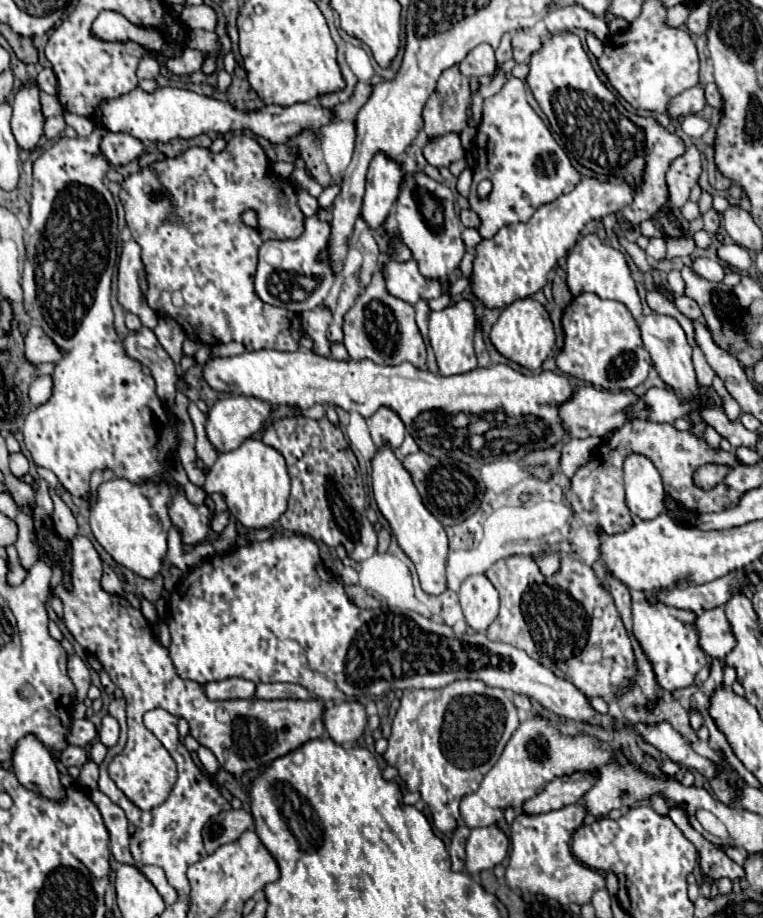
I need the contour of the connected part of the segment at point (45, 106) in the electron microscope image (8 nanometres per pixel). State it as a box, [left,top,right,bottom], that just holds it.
[40,91,64,117]

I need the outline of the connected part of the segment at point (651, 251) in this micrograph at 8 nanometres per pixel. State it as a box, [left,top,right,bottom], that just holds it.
[646,239,666,261]

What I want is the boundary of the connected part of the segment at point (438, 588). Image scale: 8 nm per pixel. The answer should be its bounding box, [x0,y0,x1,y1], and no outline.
[372,447,450,595]

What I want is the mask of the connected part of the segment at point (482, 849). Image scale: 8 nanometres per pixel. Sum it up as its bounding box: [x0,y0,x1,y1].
[466,827,508,873]

